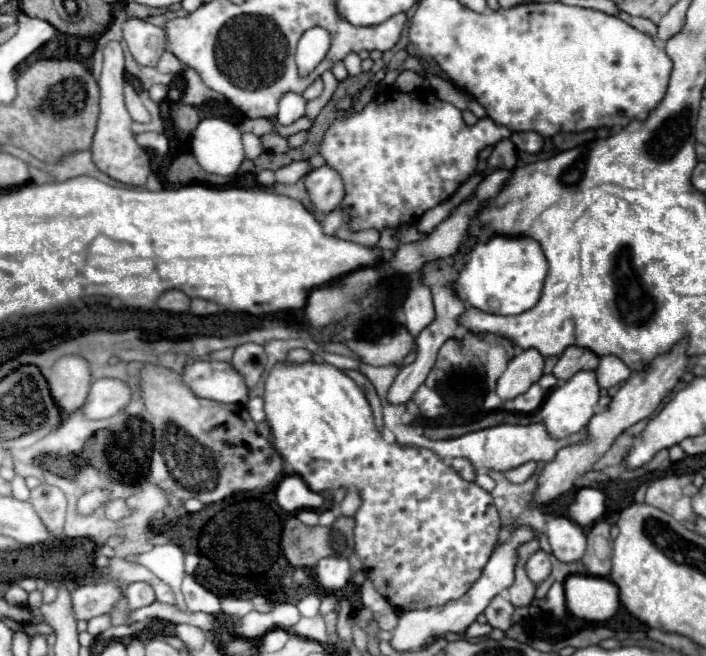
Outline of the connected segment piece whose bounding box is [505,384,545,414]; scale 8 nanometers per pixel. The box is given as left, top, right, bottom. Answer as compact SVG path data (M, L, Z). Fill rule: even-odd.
M533 384L525 394L519 394L513 400L505 402L505 408L511 412L527 412L529 414L529 412L535 412L543 404L543 398L545 398L545 392L541 390L541 386Z

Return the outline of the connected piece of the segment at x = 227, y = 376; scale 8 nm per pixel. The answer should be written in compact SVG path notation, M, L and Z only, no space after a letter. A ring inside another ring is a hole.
M197 360L183 370L183 380L201 398L225 404L245 404L249 400L243 376L227 362Z

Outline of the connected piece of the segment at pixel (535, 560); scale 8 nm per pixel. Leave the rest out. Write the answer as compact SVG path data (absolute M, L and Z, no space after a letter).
M537 550L525 564L527 576L531 582L541 584L549 574L551 574L551 558L543 550Z

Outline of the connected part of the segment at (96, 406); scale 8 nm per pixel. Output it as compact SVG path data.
M101 378L93 382L81 412L89 420L103 420L125 408L129 400L131 400L131 392L123 380Z

